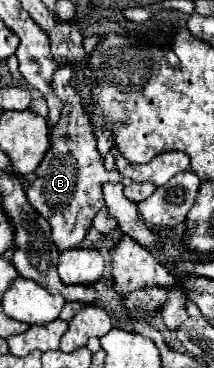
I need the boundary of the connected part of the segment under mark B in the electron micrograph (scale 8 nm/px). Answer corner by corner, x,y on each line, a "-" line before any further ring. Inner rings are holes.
61,64
53,74
53,90
63,100
65,108
61,122
51,126
51,152
47,152
43,164
39,164
35,170
37,180
27,188
27,200
51,224
51,236
59,252
75,248
85,238
97,210
105,206
101,184
121,180
121,174
107,172
103,168
103,158
97,150
97,138
91,128
91,120
83,110
81,96
75,92
75,88
71,88
73,78
77,78
75,64
-
65,134
69,134
71,140
65,140

